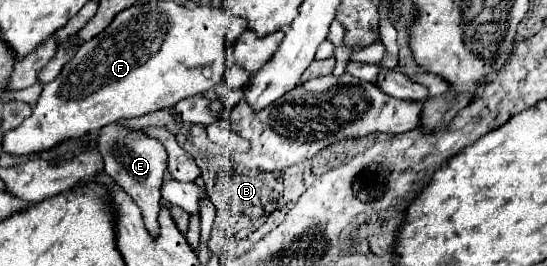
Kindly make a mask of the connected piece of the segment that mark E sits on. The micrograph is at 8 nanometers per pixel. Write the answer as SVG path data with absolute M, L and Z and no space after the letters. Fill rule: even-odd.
M122 121L110 123L98 131L96 141L98 151L104 155L104 171L122 187L128 191L128 195L134 199L134 203L142 211L142 219L146 223L146 229L152 235L158 235L158 209L160 209L160 187L164 181L164 169L166 169L166 151L158 139L146 135L144 129L128 129Z

